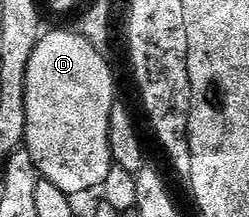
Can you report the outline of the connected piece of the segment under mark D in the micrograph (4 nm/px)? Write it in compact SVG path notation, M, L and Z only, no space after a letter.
M55 29L52 33L44 32L40 36L37 47L33 51L33 59L29 59L29 71L25 71L25 123L27 124L26 152L31 154L31 162L35 164L38 176L44 181L61 187L68 195L87 193L90 189L98 190L105 183L112 167L111 148L109 147L109 115L117 103L115 97L115 77L107 66L108 58L97 52L91 44L83 38L82 32L70 33L67 29Z

